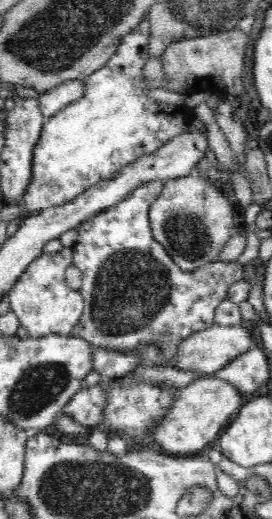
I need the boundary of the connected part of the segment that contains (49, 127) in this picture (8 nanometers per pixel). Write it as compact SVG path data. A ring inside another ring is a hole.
M144 17L142 23L124 37L113 56L100 69L80 79L84 84L83 94L76 101L65 105L54 117L46 119L35 148L32 184L19 203L24 213L32 215L39 209L68 203L82 195L88 187L112 179L126 165L132 165L144 155L158 151L182 133L190 132L190 122L196 118L194 110L185 105L171 105L148 97L144 67L148 59L152 58L148 53L149 41L150 22L148 17Z

